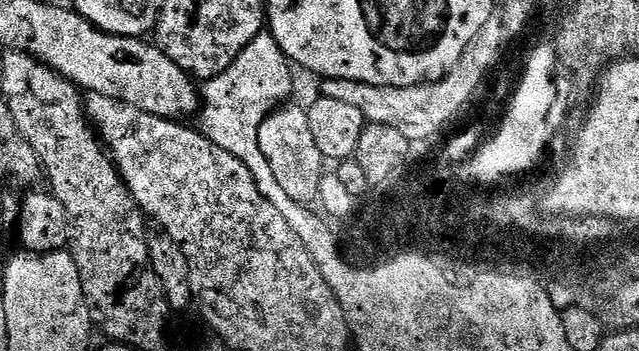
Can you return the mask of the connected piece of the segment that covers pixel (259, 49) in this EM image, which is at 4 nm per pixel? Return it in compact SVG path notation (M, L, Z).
M258 34L242 49L238 59L223 74L209 79L201 87L201 134L229 154L238 154L244 146L253 147L257 143L258 133L266 115L283 101L281 98L290 90L290 70L292 71L291 63L273 34Z

